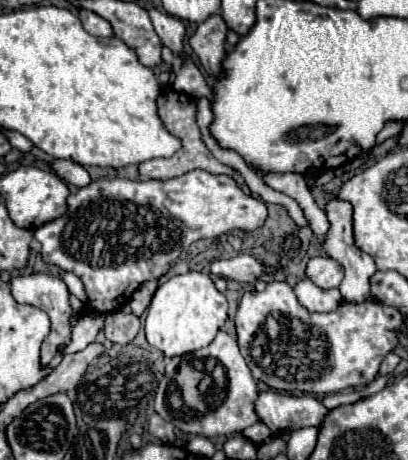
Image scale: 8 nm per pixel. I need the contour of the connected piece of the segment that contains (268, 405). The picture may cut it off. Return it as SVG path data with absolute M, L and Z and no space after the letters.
M259 391L255 399L255 413L273 433L291 433L307 425L319 427L327 409L311 395L295 397L277 391Z

